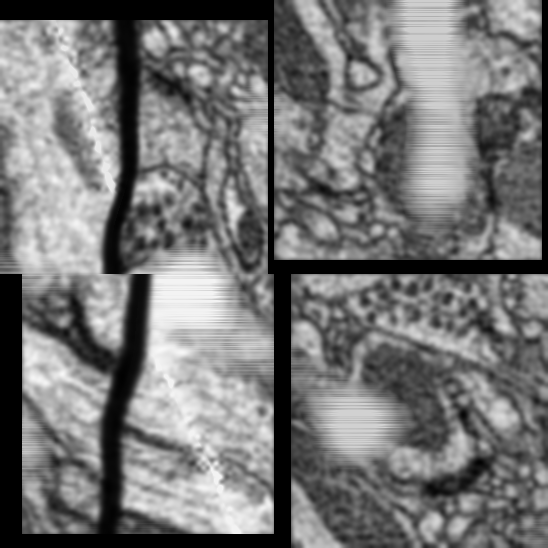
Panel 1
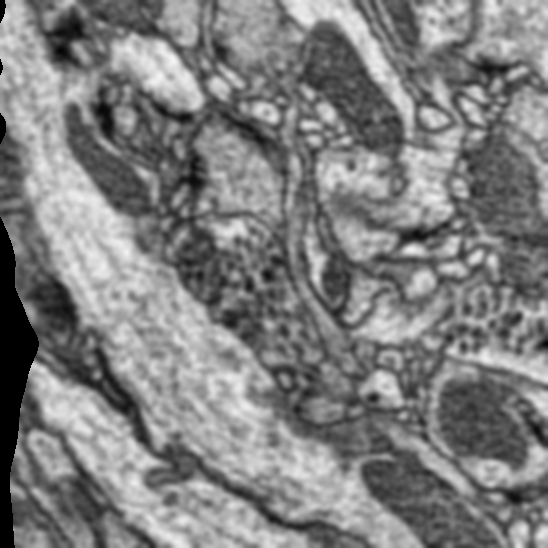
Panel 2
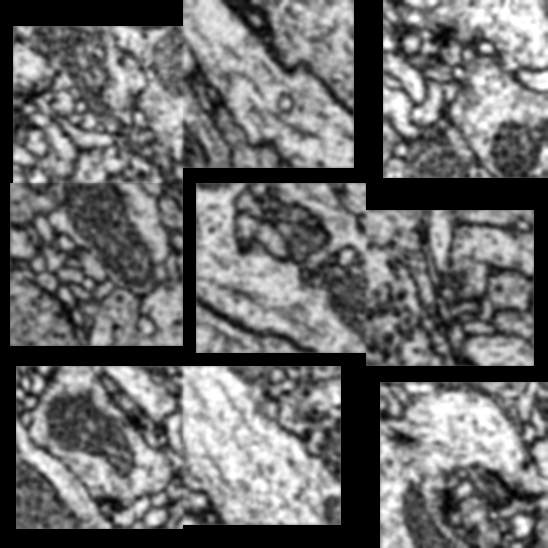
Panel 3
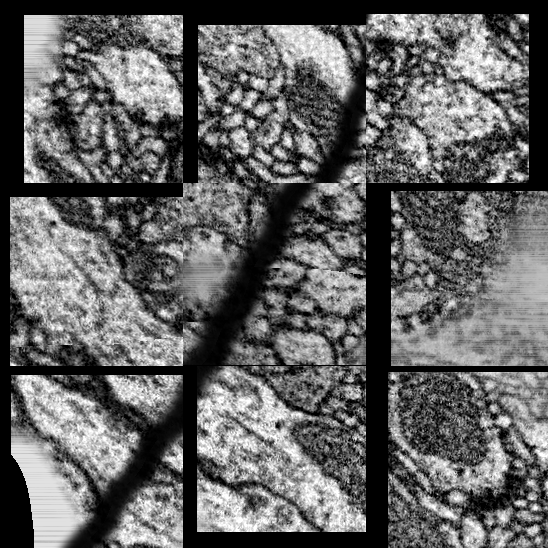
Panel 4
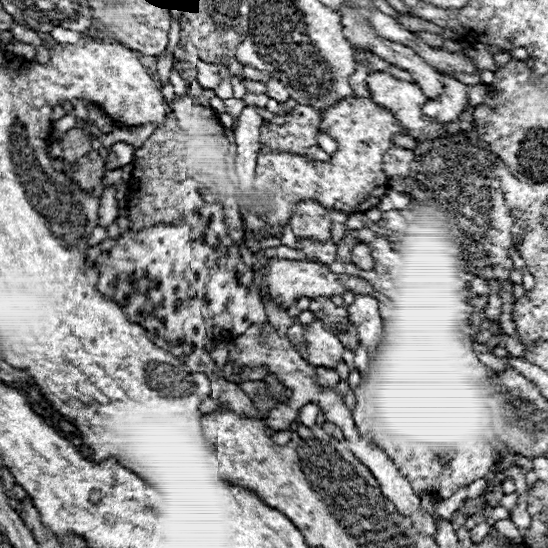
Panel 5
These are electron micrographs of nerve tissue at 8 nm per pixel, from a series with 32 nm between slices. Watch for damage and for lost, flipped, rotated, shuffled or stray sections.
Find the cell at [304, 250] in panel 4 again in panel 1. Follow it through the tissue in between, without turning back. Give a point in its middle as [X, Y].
[323, 229]

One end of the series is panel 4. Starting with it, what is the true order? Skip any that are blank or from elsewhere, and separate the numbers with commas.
4, 1, 2, 3, 5

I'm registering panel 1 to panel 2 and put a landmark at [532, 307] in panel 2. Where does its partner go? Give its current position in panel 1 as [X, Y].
[464, 289]

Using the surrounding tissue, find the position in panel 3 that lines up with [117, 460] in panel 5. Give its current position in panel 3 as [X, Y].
[308, 67]

